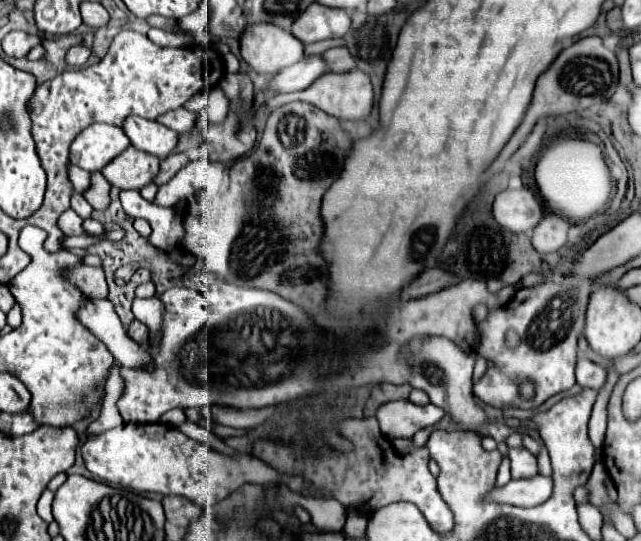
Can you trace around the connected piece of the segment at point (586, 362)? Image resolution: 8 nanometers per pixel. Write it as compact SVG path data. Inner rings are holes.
M580 357L576 363L576 381L580 387L590 387L598 391L606 381L606 369L586 357Z

